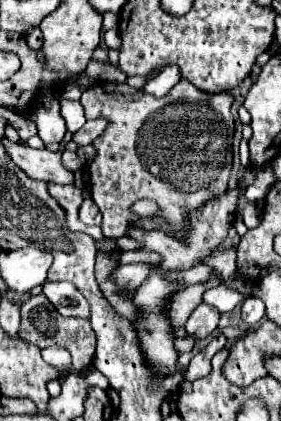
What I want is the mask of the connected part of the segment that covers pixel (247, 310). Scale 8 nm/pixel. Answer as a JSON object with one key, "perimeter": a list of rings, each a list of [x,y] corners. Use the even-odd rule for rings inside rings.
{"perimeter":[[[249,296],[241,306],[241,316],[243,316],[243,322],[247,322],[247,324],[261,322],[265,318],[263,302],[259,302],[259,298],[255,298],[255,296]]]}

